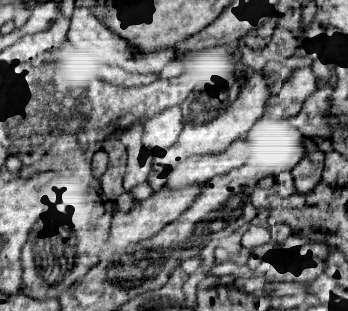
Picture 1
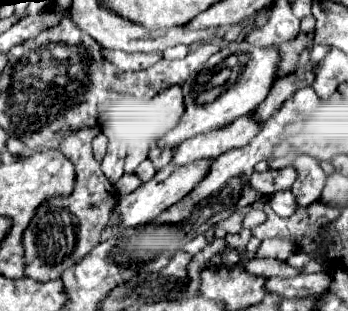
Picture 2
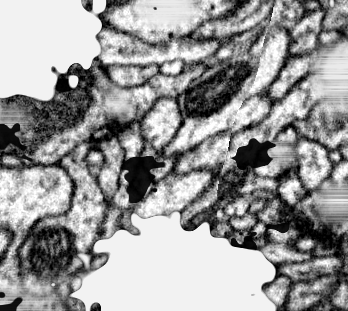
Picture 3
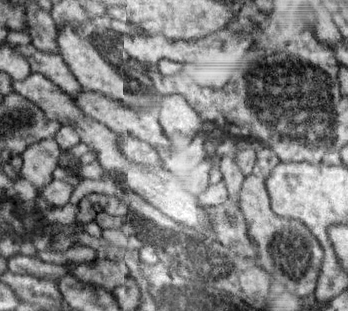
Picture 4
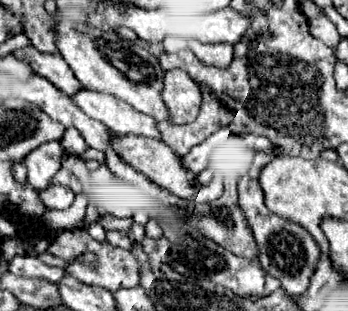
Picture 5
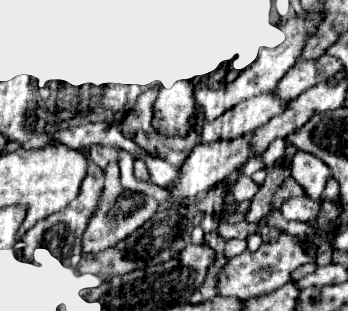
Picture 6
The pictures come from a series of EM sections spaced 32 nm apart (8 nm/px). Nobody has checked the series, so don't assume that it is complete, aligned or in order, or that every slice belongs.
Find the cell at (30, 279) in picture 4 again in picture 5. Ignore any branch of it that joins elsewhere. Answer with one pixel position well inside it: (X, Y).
(39, 294)

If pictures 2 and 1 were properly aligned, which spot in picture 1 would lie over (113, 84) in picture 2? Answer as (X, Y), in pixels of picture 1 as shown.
(113, 102)

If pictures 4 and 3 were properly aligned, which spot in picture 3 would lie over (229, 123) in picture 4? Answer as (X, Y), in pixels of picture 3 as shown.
(113, 124)

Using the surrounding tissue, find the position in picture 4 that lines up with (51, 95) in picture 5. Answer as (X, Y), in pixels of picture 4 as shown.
(46, 91)

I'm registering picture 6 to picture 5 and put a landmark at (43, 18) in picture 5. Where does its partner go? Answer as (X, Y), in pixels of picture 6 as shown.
(309, 28)

